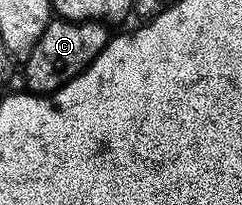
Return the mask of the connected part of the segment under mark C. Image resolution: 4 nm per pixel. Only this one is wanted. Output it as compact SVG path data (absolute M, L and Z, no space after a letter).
M53 19L41 31L41 39L33 43L33 51L22 62L23 81L28 90L40 95L56 93L63 85L68 85L77 74L101 55L109 40L108 26L101 21L65 21Z

